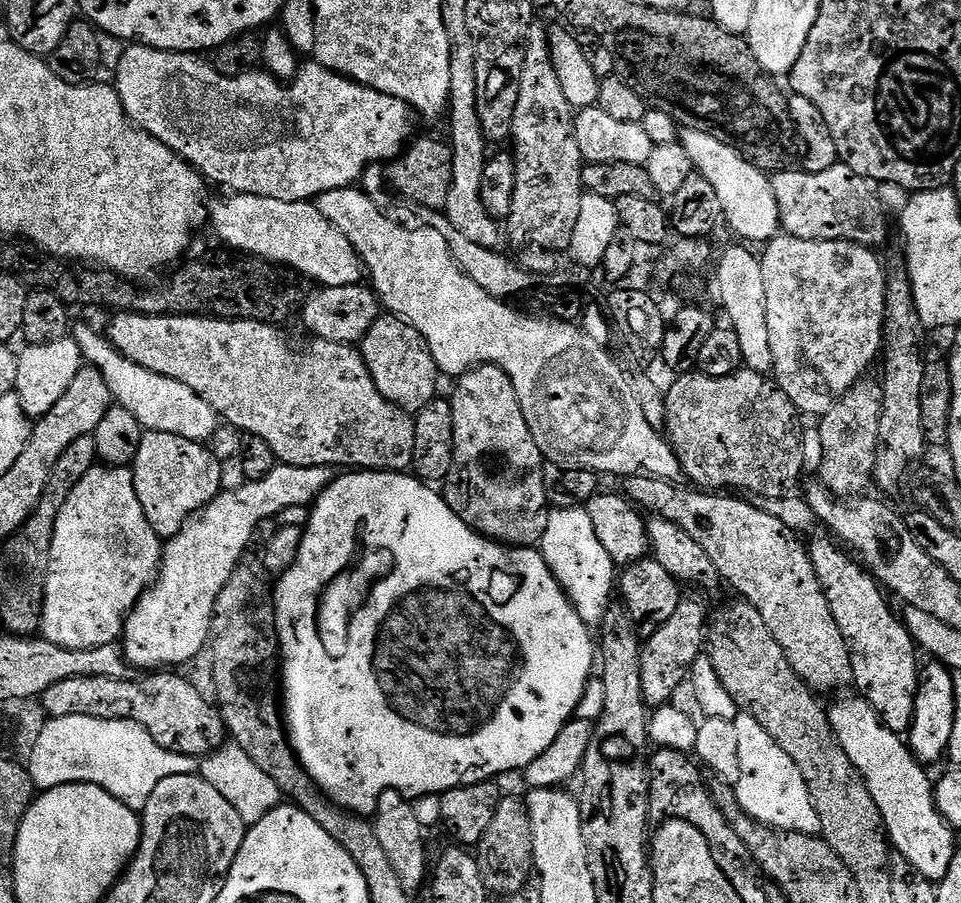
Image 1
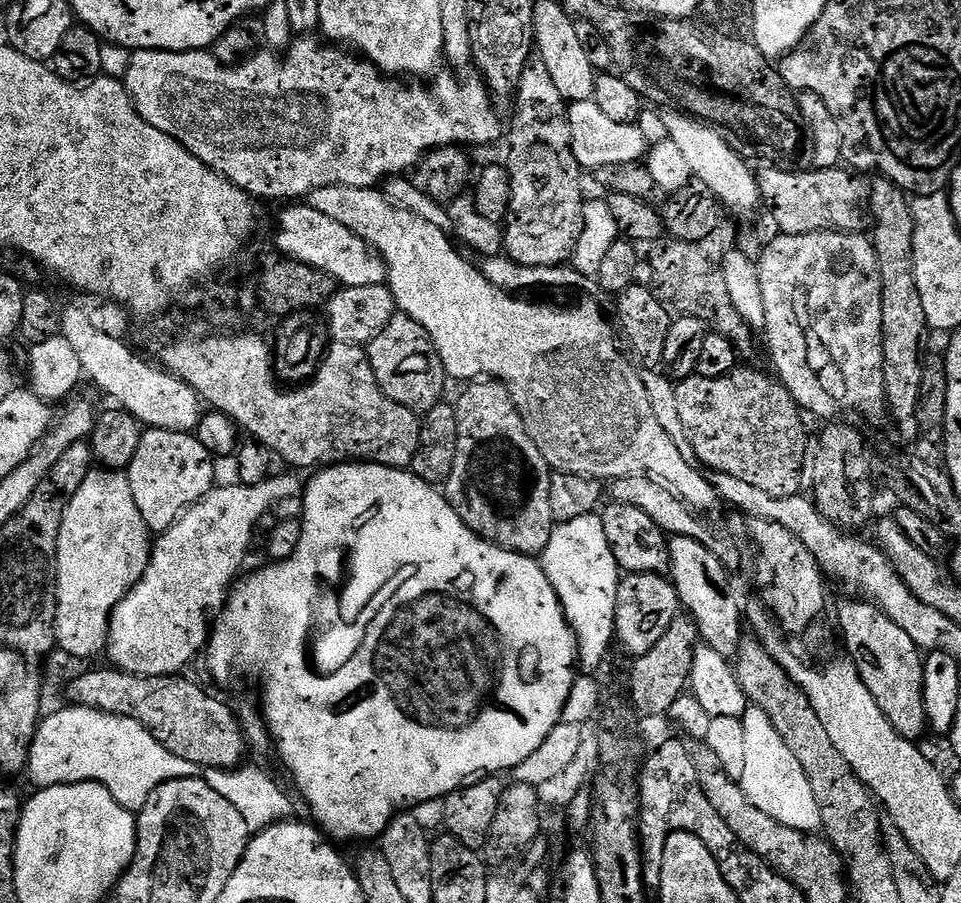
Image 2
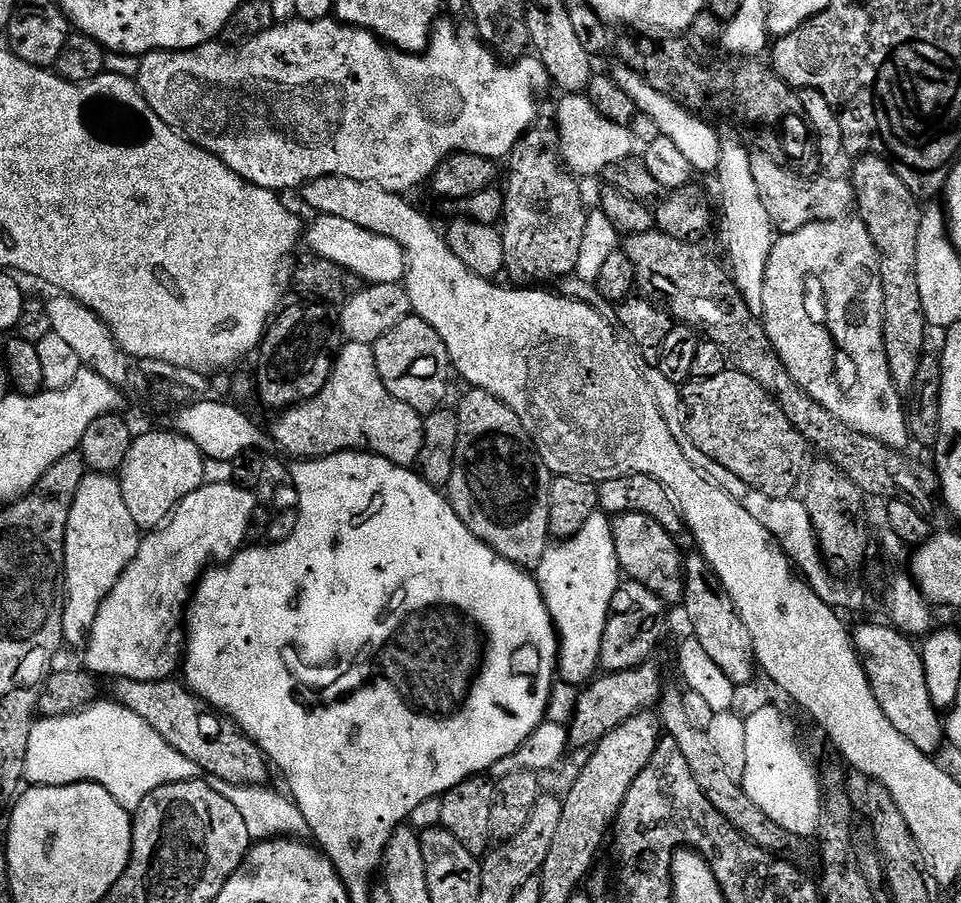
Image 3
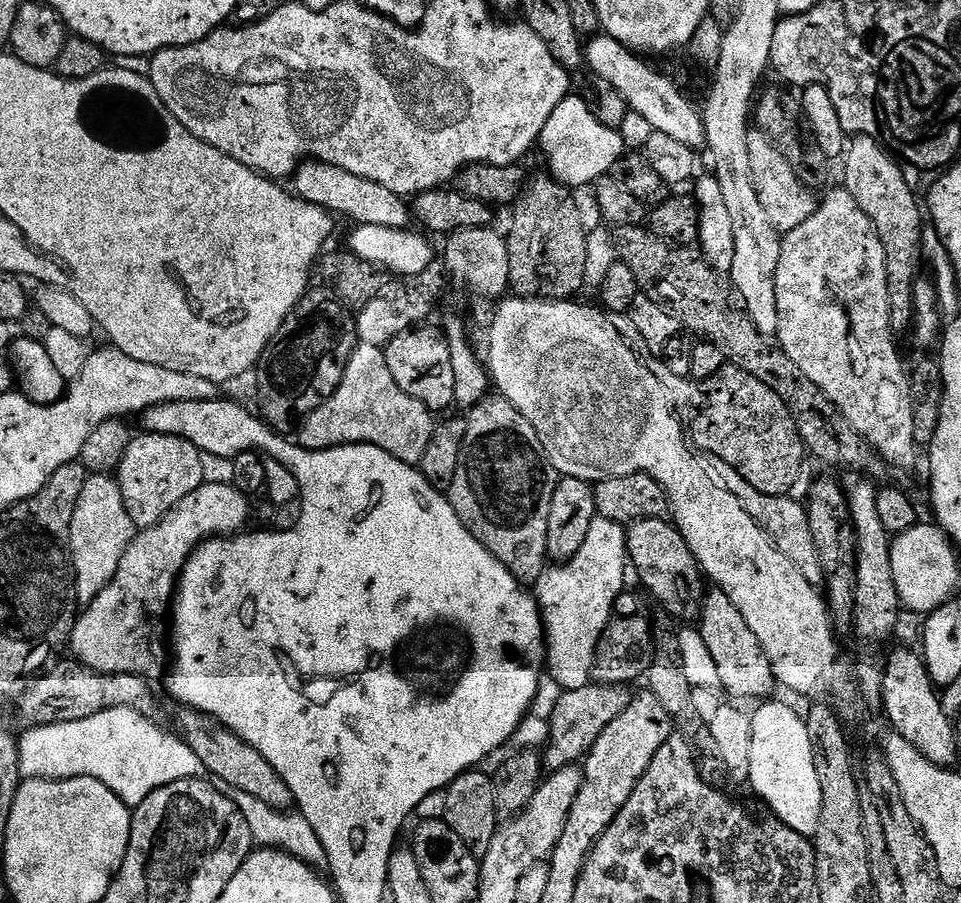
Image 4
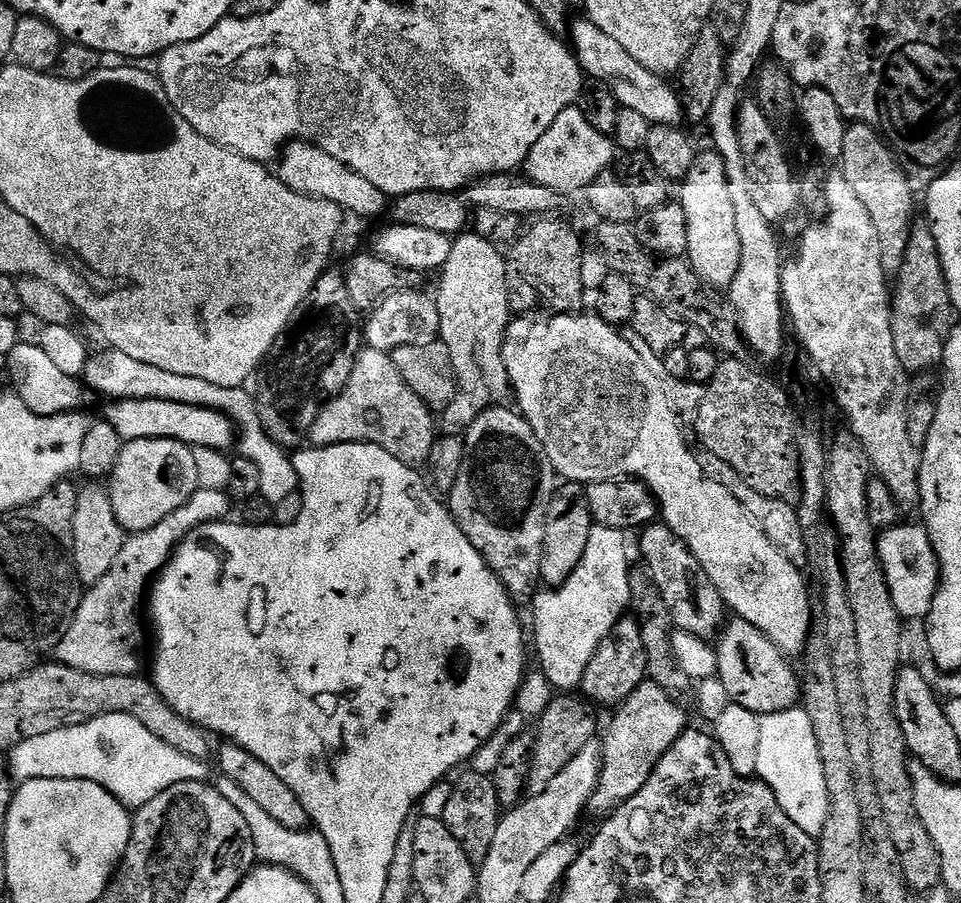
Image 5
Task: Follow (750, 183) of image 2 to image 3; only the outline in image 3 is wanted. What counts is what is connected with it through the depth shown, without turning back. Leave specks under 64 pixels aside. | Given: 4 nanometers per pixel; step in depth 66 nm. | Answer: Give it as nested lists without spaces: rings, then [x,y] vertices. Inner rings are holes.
[[[623,66],[617,68],[614,75],[618,86],[622,86],[622,90],[626,90],[626,94],[630,94],[630,98],[634,98],[635,111],[649,117],[658,126],[660,135],[670,138],[674,142],[674,146],[678,146],[680,153],[690,161],[693,170],[697,173],[715,173],[720,167],[721,133],[716,133],[697,113],[687,112],[681,104],[674,102],[674,98],[654,90],[654,86],[650,86],[650,82],[643,80],[632,68]]]

